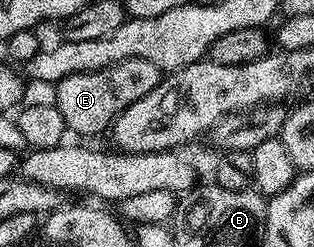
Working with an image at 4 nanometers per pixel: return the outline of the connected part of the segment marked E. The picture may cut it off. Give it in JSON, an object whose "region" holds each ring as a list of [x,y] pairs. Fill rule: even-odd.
{"region":[[[130,58],[106,66],[103,70],[74,74],[61,80],[54,87],[53,105],[59,109],[65,120],[68,131],[75,134],[99,134],[108,129],[119,117],[119,113],[129,104],[141,100],[161,81],[161,72],[157,64],[149,64],[149,60]]]}

